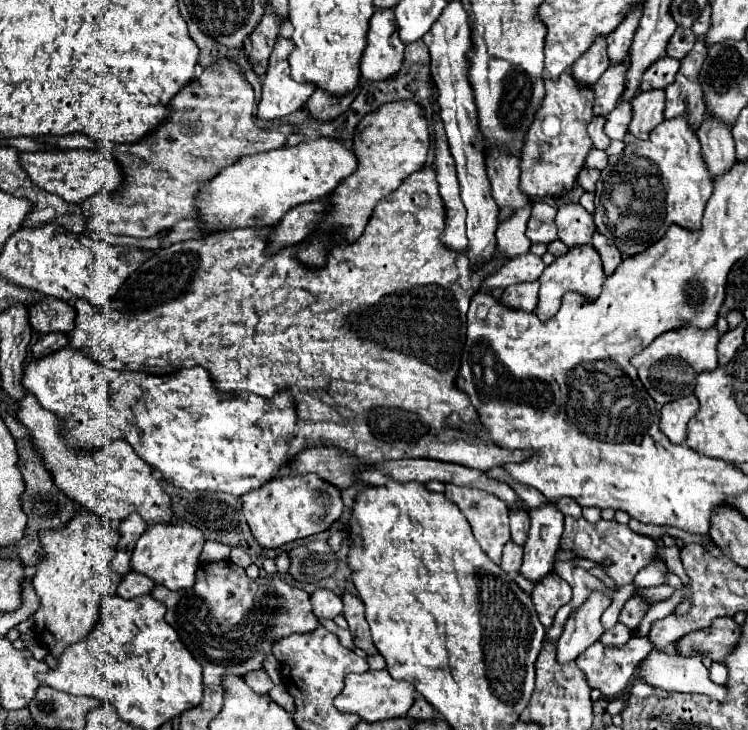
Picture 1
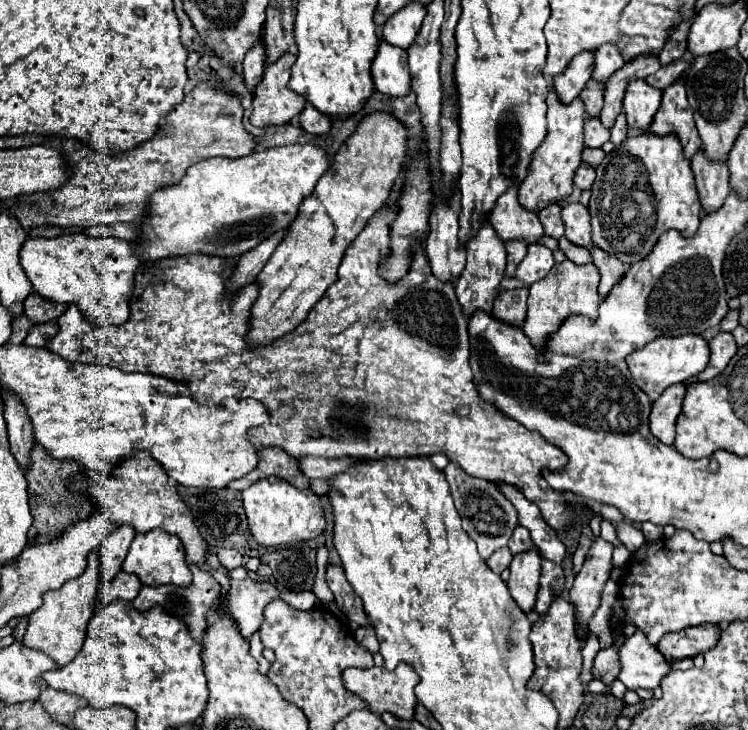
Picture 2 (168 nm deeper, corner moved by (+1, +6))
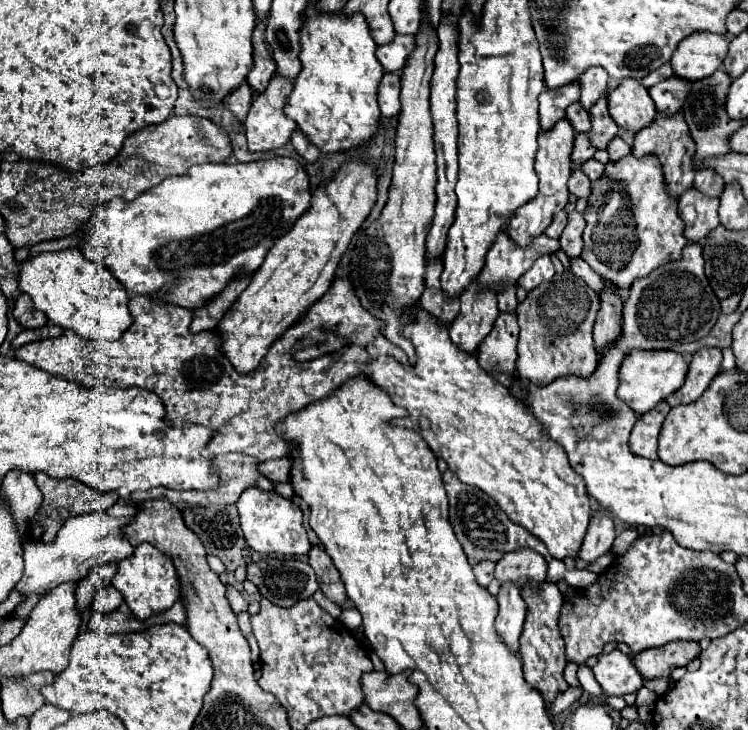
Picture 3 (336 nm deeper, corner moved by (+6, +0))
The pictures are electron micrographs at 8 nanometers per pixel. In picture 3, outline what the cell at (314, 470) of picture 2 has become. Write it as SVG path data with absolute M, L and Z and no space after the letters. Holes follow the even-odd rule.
M282 457L282 459L274 459L274 461L264 461L260 465L260 471L268 479L272 479L274 483L288 483L290 481L290 467L292 467L292 459Z

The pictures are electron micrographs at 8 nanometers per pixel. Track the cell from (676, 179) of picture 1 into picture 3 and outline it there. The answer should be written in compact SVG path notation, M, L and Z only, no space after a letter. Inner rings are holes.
M628 153L620 161L608 163L604 175L592 183L592 195L588 197L588 209L584 213L586 229L582 259L588 261L588 265L600 273L602 279L608 279L618 289L628 289L634 279L650 275L656 267L668 263L670 259L680 259L680 253L688 241L702 241L712 229L716 229L720 225L718 205L718 197L704 197L704 193L696 187L686 189L678 203L678 199L668 197L668 189L664 189L660 161L656 161L656 157L632 157L632 153Z

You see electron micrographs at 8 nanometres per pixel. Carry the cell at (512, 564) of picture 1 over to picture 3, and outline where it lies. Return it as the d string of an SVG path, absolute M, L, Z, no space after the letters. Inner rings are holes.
M480 561L480 563L474 567L476 581L478 581L482 587L488 587L488 583L494 579L494 567L496 567L494 561Z

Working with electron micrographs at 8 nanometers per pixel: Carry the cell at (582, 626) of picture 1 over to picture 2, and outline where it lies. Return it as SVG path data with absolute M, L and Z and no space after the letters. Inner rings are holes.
M597 537L589 547L589 551L585 555L583 569L575 577L573 589L569 593L583 631L587 629L589 617L593 617L593 613L599 607L601 591L605 587L605 581L609 579L611 569L613 569L611 553L613 553L613 545L603 541L601 537Z

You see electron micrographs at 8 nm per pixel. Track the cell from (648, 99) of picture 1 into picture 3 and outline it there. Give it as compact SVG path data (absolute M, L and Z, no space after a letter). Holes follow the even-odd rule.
M624 79L608 95L608 109L618 127L626 131L640 131L656 117L656 105L648 89L636 79Z

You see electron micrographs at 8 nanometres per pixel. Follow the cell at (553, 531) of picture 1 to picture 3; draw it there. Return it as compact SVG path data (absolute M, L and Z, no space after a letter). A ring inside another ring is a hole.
M508 581L508 585L500 585L500 593L496 599L500 605L500 611L496 617L496 631L504 637L504 643L512 651L518 651L518 639L528 611L522 599L522 589L520 585Z

